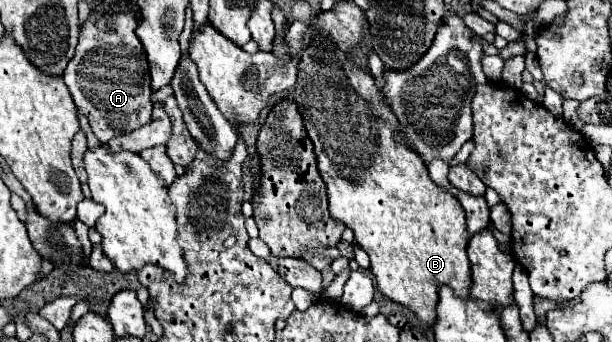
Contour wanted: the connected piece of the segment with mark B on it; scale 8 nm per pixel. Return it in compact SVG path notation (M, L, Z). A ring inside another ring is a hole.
M310 25L310 31L312 37L298 59L298 91L294 91L292 99L300 109L306 133L314 145L318 171L328 189L328 211L332 219L342 221L354 231L354 241L370 257L370 271L376 277L378 289L388 299L414 311L424 325L434 325L438 285L448 285L456 295L468 297L468 283L472 283L466 257L470 235L466 231L464 209L450 191L440 189L430 179L420 155L410 151L410 141L394 139L400 123L386 105L374 77L348 59L348 53L330 35L318 33L316 25Z

